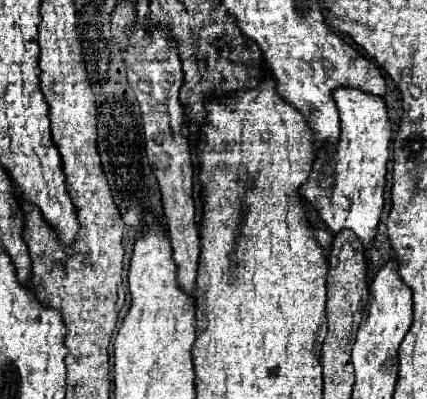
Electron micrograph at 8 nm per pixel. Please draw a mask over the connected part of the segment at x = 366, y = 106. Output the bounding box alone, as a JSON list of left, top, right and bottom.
[300,88,392,246]

